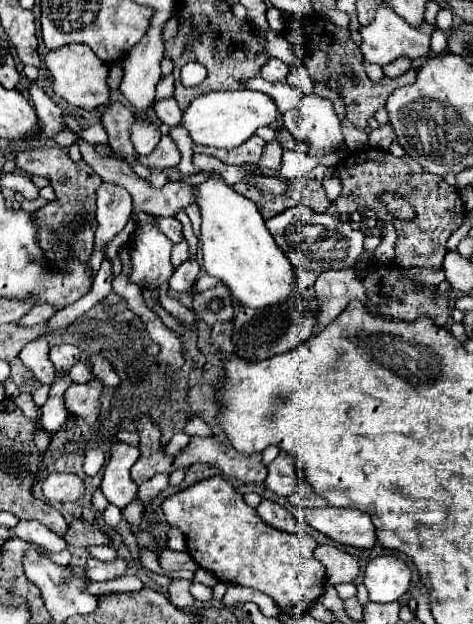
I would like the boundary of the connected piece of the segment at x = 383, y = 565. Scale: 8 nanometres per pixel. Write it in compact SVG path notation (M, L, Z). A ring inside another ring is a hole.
M377 556L367 564L363 584L369 590L369 600L387 604L397 602L409 590L411 570L395 556Z

